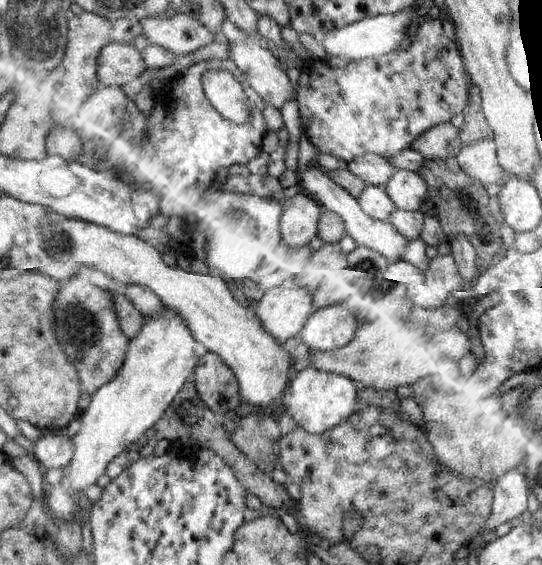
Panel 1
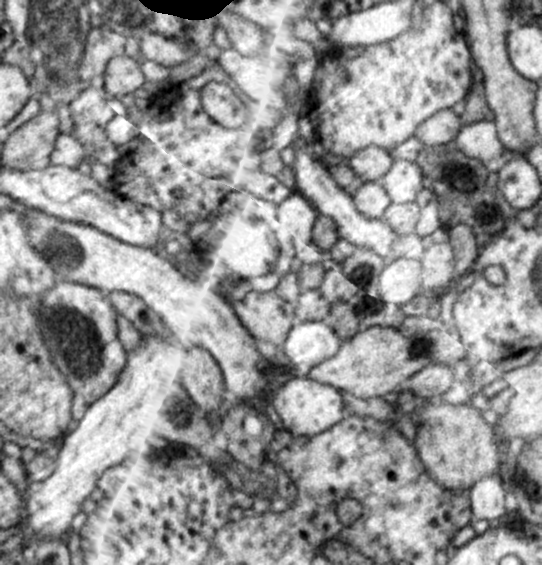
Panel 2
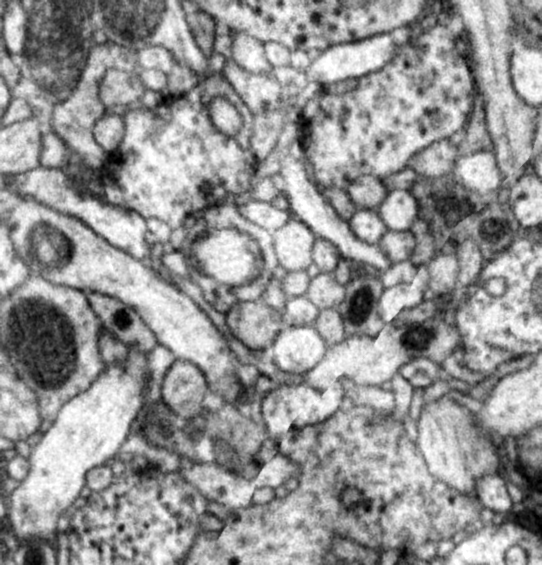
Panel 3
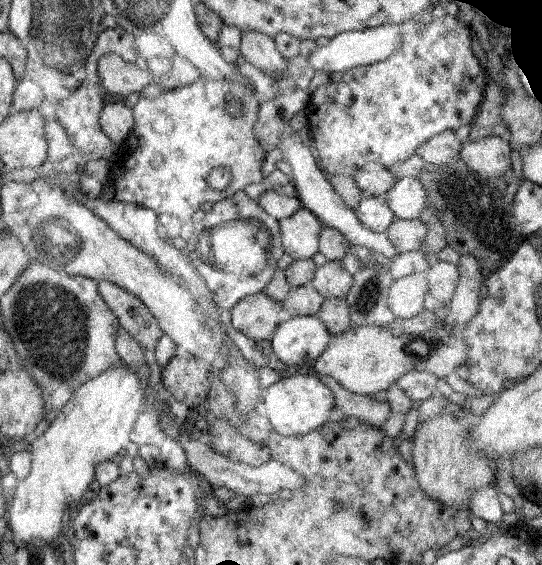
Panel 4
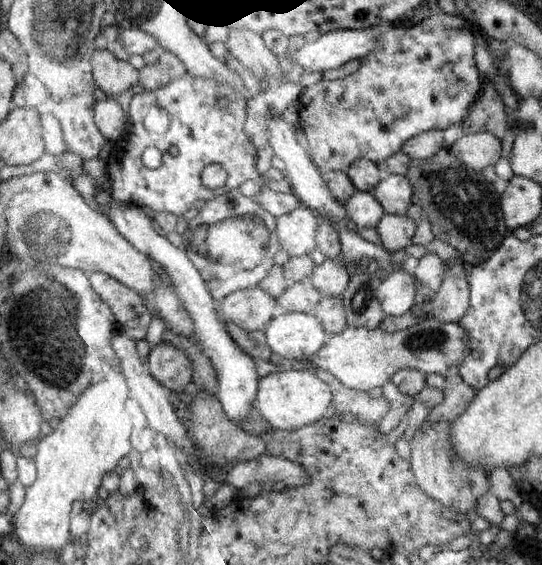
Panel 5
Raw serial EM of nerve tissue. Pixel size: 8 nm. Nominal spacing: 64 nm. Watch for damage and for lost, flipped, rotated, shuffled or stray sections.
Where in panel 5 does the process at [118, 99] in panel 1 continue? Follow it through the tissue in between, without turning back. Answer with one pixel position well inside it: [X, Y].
[109, 117]

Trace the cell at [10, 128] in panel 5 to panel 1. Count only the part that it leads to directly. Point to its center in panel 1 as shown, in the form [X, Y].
[23, 137]

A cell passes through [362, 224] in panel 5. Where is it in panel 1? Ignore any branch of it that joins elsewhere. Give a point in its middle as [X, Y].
[376, 202]

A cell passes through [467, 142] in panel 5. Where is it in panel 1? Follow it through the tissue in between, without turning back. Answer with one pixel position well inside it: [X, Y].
[480, 160]

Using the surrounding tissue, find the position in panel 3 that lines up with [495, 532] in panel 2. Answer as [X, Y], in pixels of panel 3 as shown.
[500, 522]

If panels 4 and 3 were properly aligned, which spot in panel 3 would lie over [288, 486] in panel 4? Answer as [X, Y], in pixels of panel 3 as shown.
[296, 478]

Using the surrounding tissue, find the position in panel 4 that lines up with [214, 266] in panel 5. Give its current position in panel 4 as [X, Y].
[220, 274]

